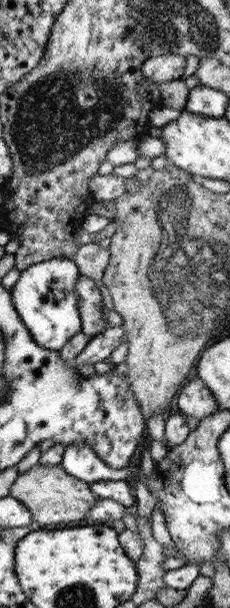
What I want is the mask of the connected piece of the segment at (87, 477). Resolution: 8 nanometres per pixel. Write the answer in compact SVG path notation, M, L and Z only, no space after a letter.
M82 439L64 447L60 467L70 476L87 483L98 480L131 481L138 468L137 463L124 468L108 467L106 462L96 457L96 451L90 447L90 443Z

